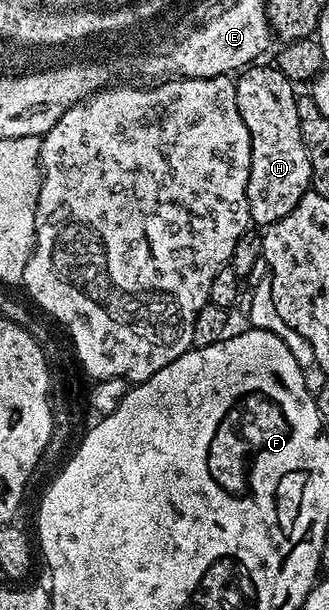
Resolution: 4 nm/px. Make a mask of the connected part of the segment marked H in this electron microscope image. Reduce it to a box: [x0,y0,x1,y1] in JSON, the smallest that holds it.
[234,66,312,226]

